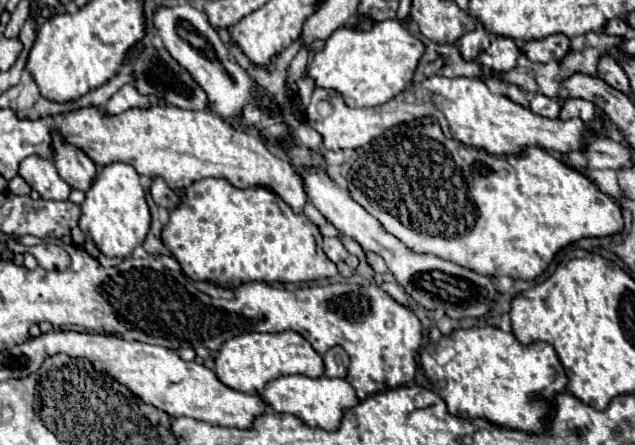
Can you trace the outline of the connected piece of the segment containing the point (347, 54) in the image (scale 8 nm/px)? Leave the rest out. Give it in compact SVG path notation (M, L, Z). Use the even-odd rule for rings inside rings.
M386 19L376 23L370 31L354 31L354 29L336 29L326 41L322 51L316 51L312 63L306 69L306 75L314 79L316 87L338 91L348 107L374 107L396 97L412 79L414 69L424 53L424 45L416 39L408 29L400 25L396 19Z

